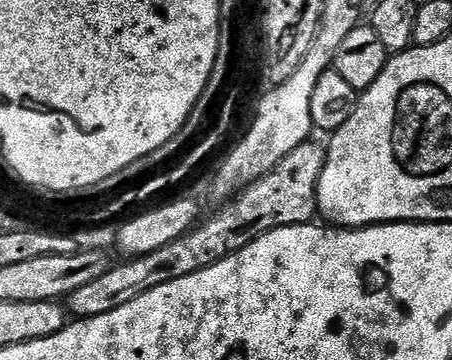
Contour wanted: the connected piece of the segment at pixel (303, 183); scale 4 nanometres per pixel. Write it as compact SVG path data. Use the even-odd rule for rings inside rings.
M307 142L296 146L296 150L292 150L292 154L288 154L288 158L280 161L272 171L261 176L256 182L247 184L233 198L227 199L223 203L226 205L215 216L210 216L207 220L205 217L189 232L168 242L168 246L160 246L160 250L152 250L152 254L123 259L121 261L123 264L111 263L108 271L100 274L100 278L80 286L80 290L72 290L72 294L64 300L69 315L74 320L100 318L100 314L109 314L111 310L116 310L128 302L133 302L135 298L140 298L140 294L148 294L148 290L156 290L156 286L164 286L164 282L172 282L176 278L188 278L188 274L196 274L196 270L208 270L208 266L216 266L216 262L244 250L244 246L248 246L253 240L272 230L311 223L318 216L318 183L326 161L325 147L321 143L319 145L314 143Z

